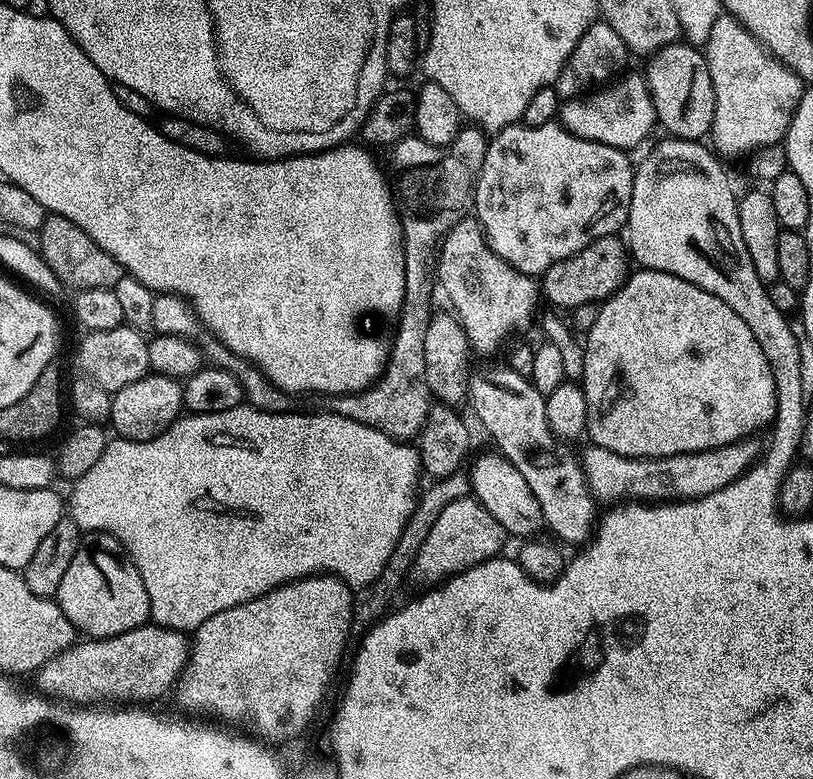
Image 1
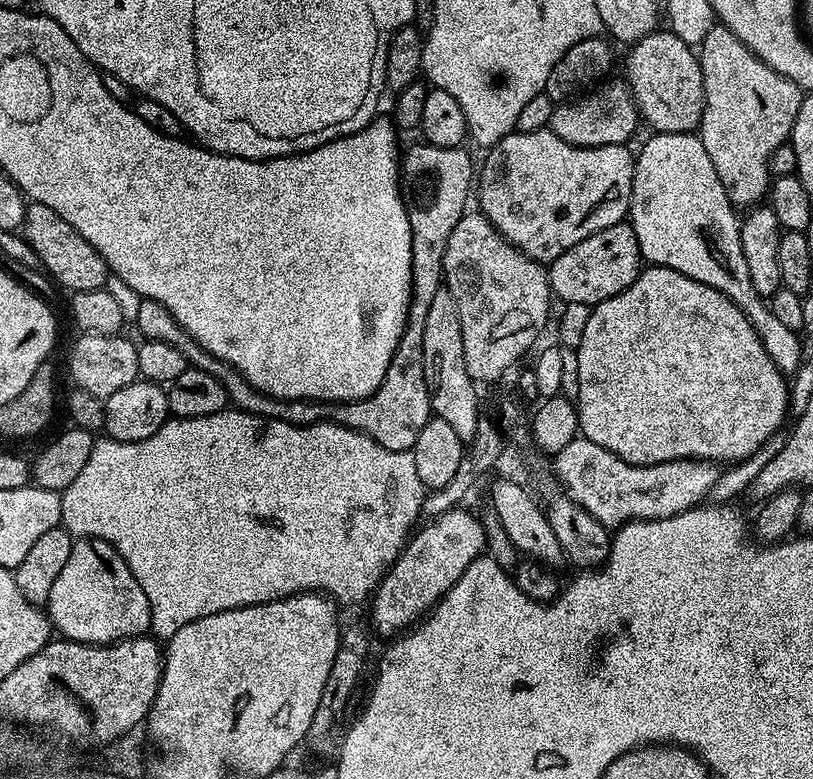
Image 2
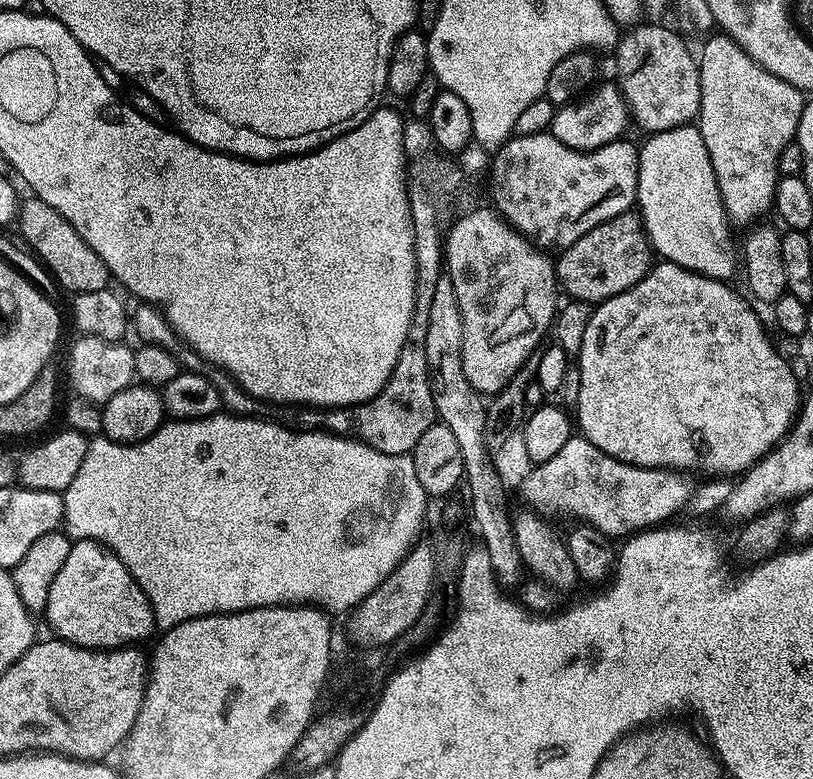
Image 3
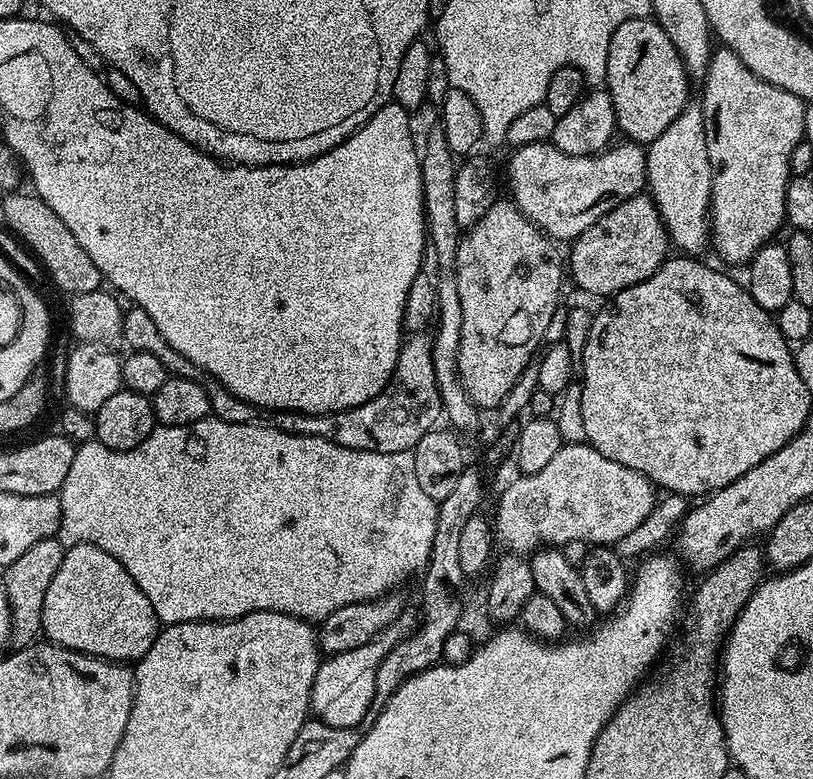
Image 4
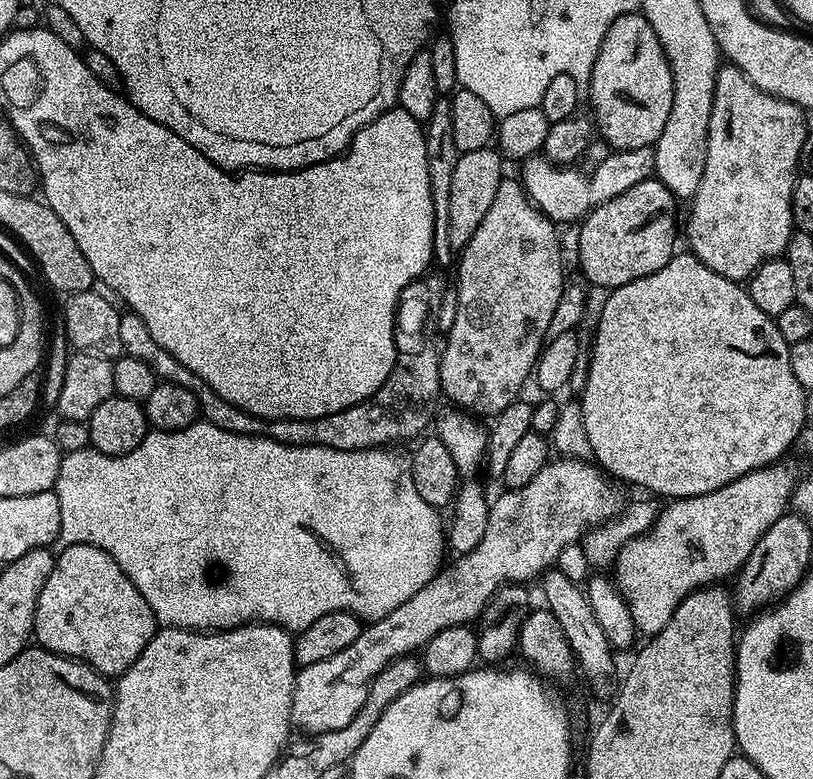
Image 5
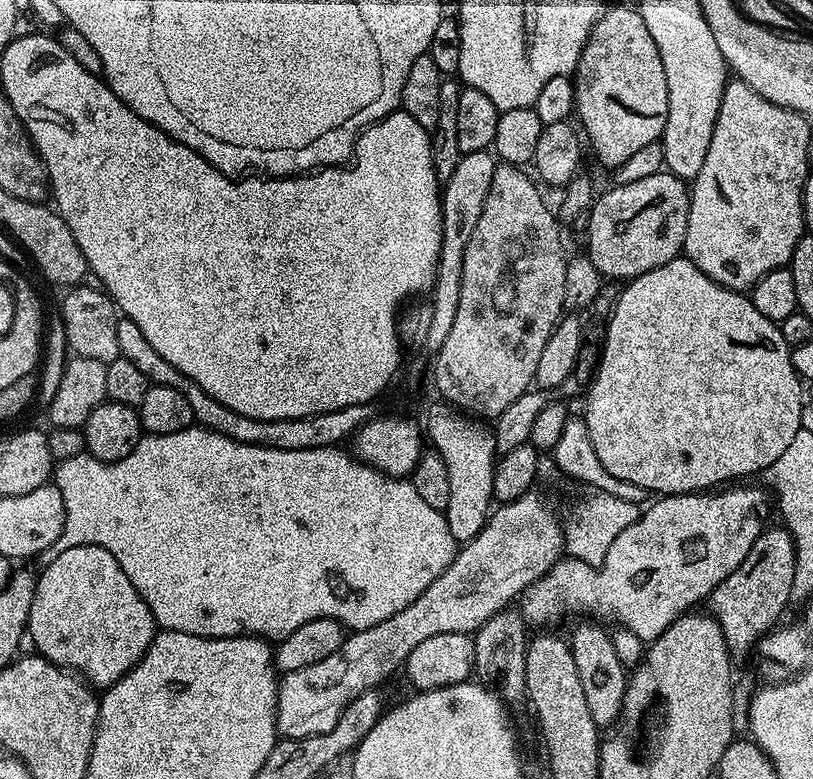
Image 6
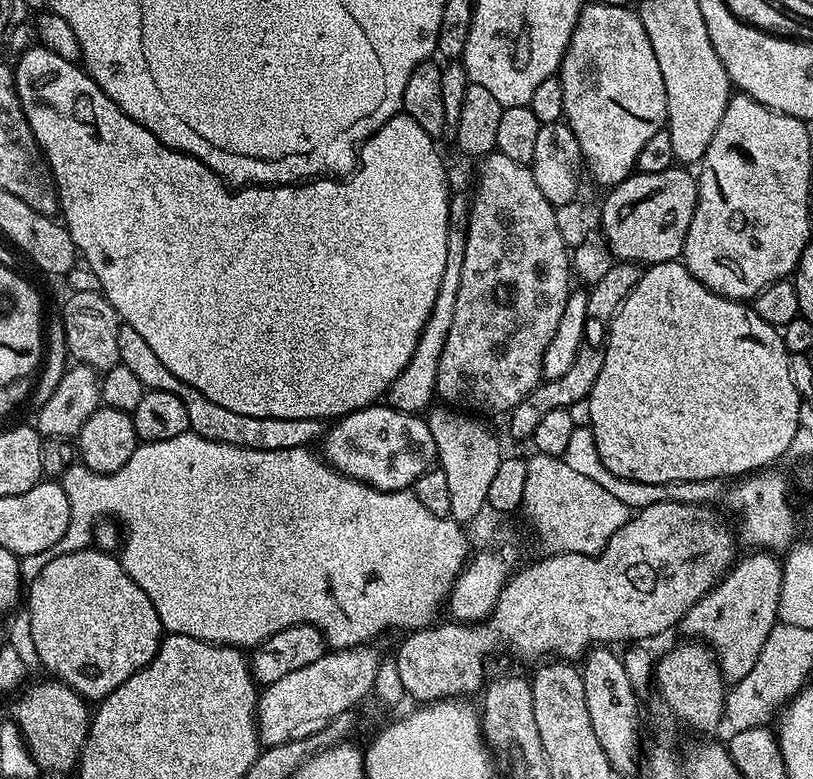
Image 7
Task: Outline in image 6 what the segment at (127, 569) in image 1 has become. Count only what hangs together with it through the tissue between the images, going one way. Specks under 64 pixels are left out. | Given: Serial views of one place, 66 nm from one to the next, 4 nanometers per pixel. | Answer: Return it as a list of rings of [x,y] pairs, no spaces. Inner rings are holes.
[[[97,544],[62,550],[62,554],[54,557],[49,565],[39,569],[26,629],[36,647],[33,649],[59,668],[67,668],[79,674],[89,685],[107,690],[117,684],[143,658],[157,631],[158,625],[150,606],[146,606],[138,590],[134,590],[130,578],[122,574],[122,566],[118,566],[114,554]]]

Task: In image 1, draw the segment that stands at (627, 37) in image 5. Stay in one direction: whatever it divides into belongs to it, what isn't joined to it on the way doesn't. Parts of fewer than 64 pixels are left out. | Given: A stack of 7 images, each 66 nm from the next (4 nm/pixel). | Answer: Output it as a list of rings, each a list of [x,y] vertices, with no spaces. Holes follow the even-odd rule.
[[[677,42],[651,53],[649,60],[652,61],[648,64],[646,79],[659,127],[664,127],[668,131],[665,133],[677,140],[703,141],[712,131],[716,101],[714,82],[710,82],[703,51],[687,42]]]

